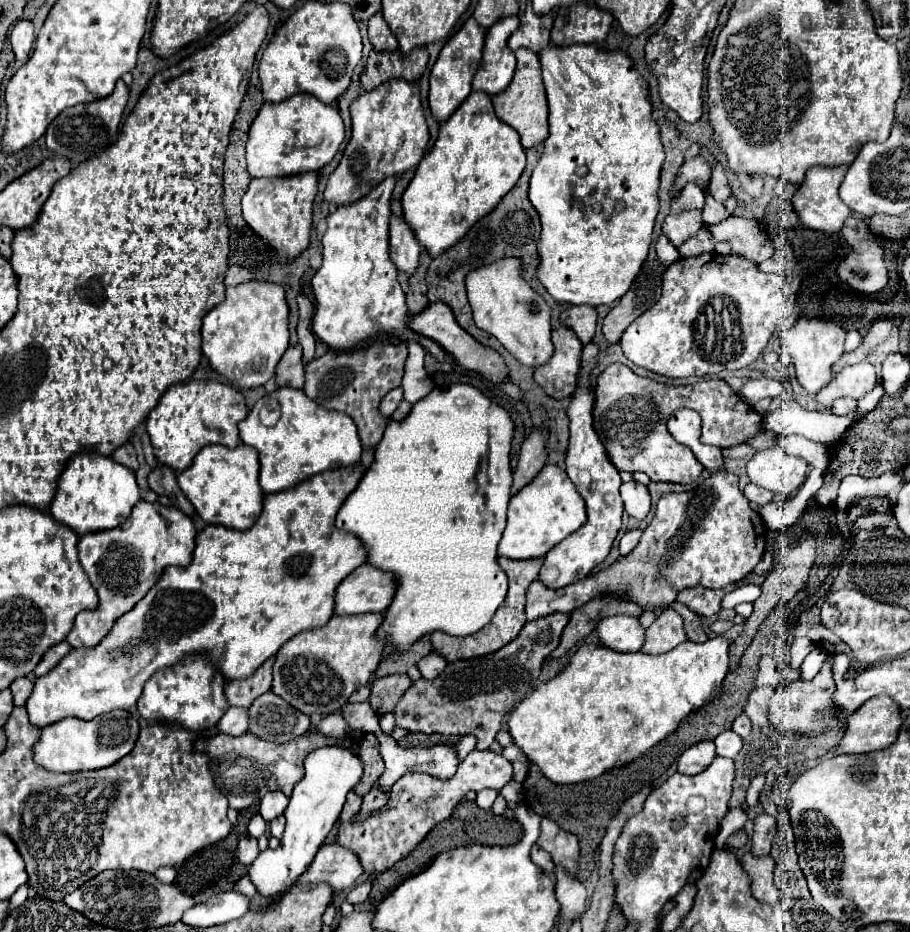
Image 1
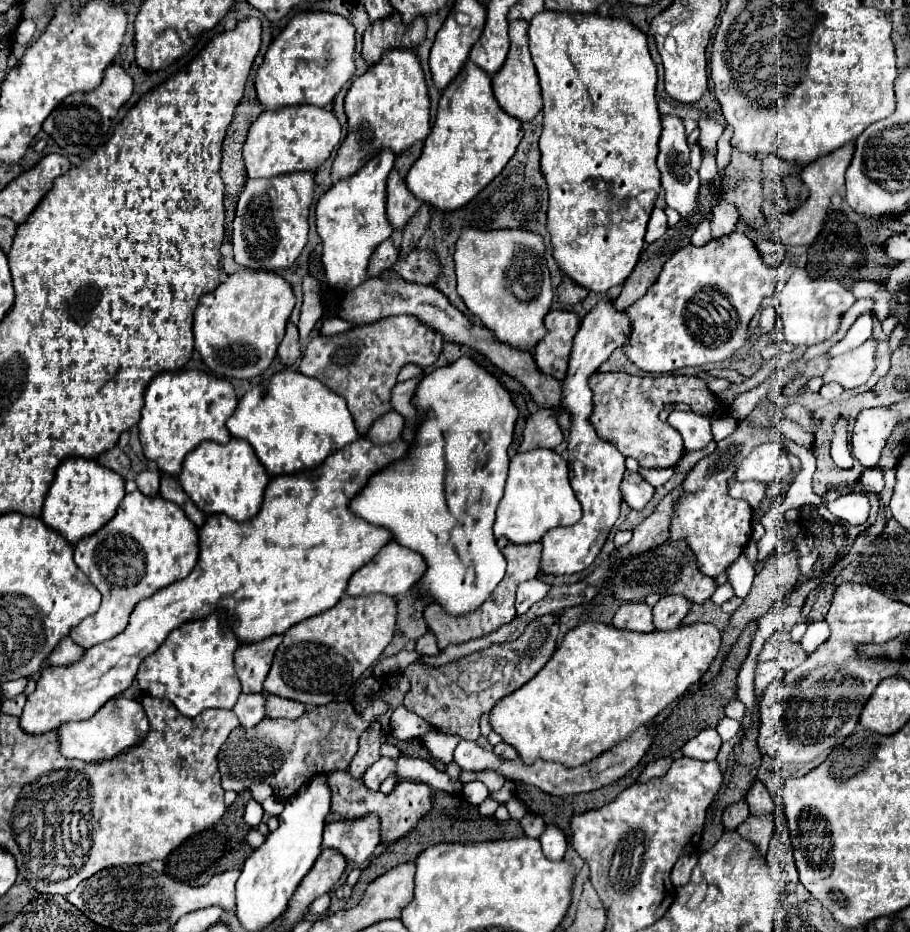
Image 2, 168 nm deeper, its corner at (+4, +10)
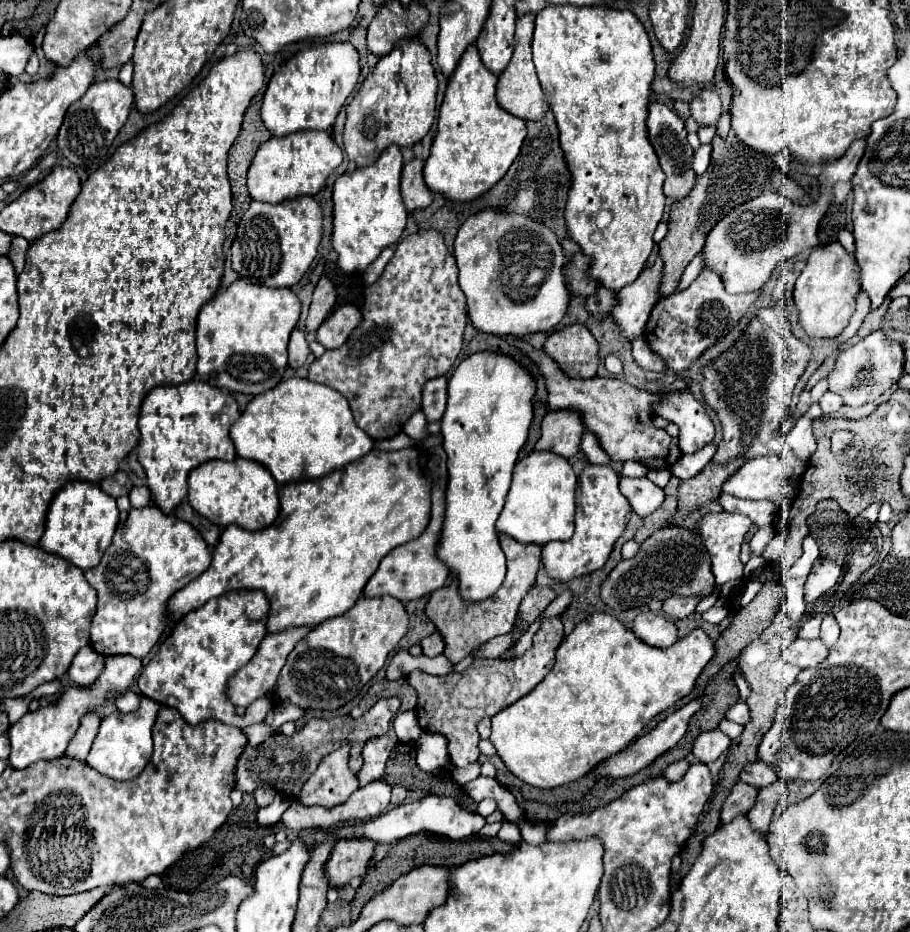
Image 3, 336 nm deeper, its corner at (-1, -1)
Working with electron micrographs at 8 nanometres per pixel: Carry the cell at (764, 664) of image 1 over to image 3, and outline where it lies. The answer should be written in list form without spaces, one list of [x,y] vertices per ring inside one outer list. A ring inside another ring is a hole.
[[[796,639],[786,651],[784,651],[784,659],[802,667],[814,667],[820,661],[824,661],[828,655],[828,647],[820,641],[806,641],[806,639]]]

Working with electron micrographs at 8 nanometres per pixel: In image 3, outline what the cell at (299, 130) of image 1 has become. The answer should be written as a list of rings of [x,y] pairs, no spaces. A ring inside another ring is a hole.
[[[296,131],[286,137],[272,137],[260,145],[248,169],[248,193],[262,203],[280,203],[296,197],[314,197],[328,175],[342,163],[342,149],[326,131]]]

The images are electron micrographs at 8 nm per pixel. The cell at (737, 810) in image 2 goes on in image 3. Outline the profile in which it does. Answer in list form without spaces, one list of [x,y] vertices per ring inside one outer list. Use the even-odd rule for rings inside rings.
[[[738,781],[730,795],[724,799],[724,805],[722,805],[722,821],[732,821],[738,815],[744,815],[748,813],[752,807],[754,807],[754,801],[756,801],[756,795],[758,795],[758,789],[744,783],[744,781]]]

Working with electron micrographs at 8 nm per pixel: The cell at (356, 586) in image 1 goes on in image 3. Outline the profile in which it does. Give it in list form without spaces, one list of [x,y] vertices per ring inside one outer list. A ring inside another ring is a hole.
[[[442,447],[431,449],[432,461],[430,469],[434,473],[434,487],[432,487],[432,519],[428,523],[428,529],[424,533],[388,553],[382,561],[376,573],[368,579],[364,587],[364,597],[382,597],[382,595],[392,595],[400,599],[402,603],[408,603],[412,599],[420,599],[424,595],[430,595],[432,591],[444,587],[450,577],[448,565],[436,555],[436,547],[440,543],[440,533],[442,533],[442,521],[444,521],[444,489],[446,489],[447,477],[447,455]]]

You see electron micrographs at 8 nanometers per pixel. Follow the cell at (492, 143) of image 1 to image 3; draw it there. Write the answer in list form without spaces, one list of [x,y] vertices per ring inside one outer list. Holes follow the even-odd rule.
[[[470,45],[464,55],[460,57],[462,61],[456,65],[454,73],[448,79],[448,87],[444,93],[444,101],[440,105],[438,113],[438,133],[434,137],[430,157],[426,159],[424,167],[424,181],[434,193],[442,193],[448,199],[454,201],[470,201],[494,187],[510,169],[514,163],[516,155],[520,153],[522,141],[526,137],[526,121],[520,117],[510,115],[504,111],[498,101],[496,101],[496,81],[498,77],[492,75],[490,69],[484,67],[480,61],[476,45]]]

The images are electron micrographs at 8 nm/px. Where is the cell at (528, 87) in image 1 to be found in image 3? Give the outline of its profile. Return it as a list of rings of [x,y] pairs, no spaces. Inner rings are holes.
[[[532,13],[520,15],[518,21],[516,21],[514,53],[512,53],[512,59],[510,59],[508,67],[504,69],[504,73],[498,75],[498,89],[496,89],[498,103],[508,113],[512,113],[516,117],[522,117],[524,121],[538,121],[548,111],[548,99],[546,99],[546,95],[544,95],[544,91],[542,91],[542,87],[538,83],[536,69],[534,69],[534,63],[532,63],[532,49],[530,49],[532,31],[534,31],[534,15]]]

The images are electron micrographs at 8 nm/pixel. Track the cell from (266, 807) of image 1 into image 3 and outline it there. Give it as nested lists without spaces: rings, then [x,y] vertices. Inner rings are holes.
[[[260,787],[260,789],[254,791],[254,797],[256,797],[258,807],[266,807],[266,805],[270,805],[272,799],[274,799],[274,795],[276,795],[276,791],[272,791],[270,787]]]

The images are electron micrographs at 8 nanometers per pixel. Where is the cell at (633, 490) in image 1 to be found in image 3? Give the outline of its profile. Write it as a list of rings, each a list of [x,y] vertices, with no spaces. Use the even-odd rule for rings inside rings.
[[[620,477],[620,491],[622,495],[630,501],[632,511],[636,511],[640,517],[648,517],[654,513],[662,501],[664,501],[664,491],[656,487],[648,477]]]

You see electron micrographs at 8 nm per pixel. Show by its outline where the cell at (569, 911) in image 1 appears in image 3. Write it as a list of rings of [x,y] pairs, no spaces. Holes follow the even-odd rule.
[[[522,821],[522,831],[520,831],[520,835],[522,835],[524,841],[538,845],[538,843],[544,843],[544,841],[546,841],[544,831],[546,831],[546,825],[534,825],[534,823]]]

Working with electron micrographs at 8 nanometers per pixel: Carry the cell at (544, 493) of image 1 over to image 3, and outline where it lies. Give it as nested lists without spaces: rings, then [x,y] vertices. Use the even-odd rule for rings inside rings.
[[[532,451],[520,459],[512,473],[512,485],[504,509],[496,521],[498,533],[506,533],[520,543],[544,545],[548,541],[568,541],[574,535],[574,493],[578,477],[568,459],[552,451]]]

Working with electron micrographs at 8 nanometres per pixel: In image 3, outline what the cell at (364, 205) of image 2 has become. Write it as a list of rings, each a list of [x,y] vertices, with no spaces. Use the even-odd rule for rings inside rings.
[[[390,145],[366,169],[342,173],[334,183],[334,233],[332,247],[338,251],[338,267],[346,273],[364,271],[384,247],[392,247],[404,233],[408,211],[400,201],[402,153],[398,145]]]

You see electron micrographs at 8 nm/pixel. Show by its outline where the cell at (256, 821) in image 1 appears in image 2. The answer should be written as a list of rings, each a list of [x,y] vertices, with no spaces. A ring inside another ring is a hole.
[[[249,800],[247,802],[247,806],[245,806],[245,822],[251,826],[251,828],[257,828],[259,826],[259,822],[261,822],[261,818],[263,818],[263,808],[261,808],[261,804],[259,802],[255,802],[255,800]]]

